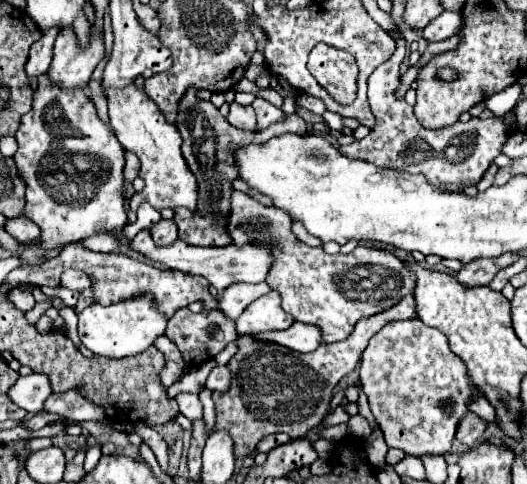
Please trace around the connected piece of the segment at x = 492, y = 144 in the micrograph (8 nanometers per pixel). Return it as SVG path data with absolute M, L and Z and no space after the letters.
M402 34L397 37L396 45L394 55L368 79L368 103L376 117L376 125L364 139L342 145L340 153L350 159L364 159L368 163L372 161L378 167L424 173L432 185L444 187L444 191L462 191L466 185L476 185L492 165L494 157L500 155L500 149L508 139L504 117L472 117L466 123L458 121L452 127L440 131L428 131L420 127L418 119L414 117L414 107L410 107L404 99L396 99L394 95L396 83L400 81L398 67L408 53L407 42Z

